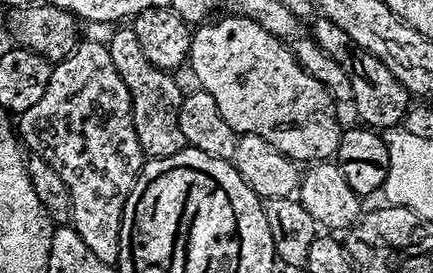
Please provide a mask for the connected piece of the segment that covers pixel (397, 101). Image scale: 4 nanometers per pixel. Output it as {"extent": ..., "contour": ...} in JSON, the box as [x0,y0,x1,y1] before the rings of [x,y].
{"extent":[313,17,411,130],"contour":[[[327,17],[315,18],[315,29],[313,35],[316,42],[331,58],[336,58],[341,62],[342,68],[349,74],[349,80],[353,87],[352,105],[360,120],[366,127],[376,130],[389,130],[396,127],[403,119],[411,102],[411,95],[407,88],[395,78],[392,71],[375,55],[367,52],[366,48],[361,48],[357,43],[349,38],[345,30],[330,22]]]}

